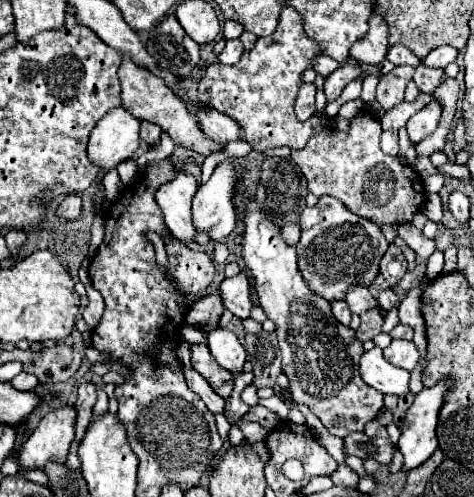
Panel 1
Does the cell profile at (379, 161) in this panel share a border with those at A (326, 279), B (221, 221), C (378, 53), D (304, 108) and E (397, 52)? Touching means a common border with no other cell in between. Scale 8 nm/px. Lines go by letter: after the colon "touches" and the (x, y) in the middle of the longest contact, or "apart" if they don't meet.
A: touches (350, 210)
B: apart
C: apart
D: apart
E: apart

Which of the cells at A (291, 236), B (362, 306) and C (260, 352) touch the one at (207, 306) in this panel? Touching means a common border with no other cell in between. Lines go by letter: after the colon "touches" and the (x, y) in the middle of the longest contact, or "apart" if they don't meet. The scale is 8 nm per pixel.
A: apart
B: apart
C: apart

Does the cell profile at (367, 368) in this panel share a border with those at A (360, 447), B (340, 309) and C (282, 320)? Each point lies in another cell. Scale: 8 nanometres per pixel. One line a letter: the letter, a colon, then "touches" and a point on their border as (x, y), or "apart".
A: apart
B: apart
C: touches (364, 380)

